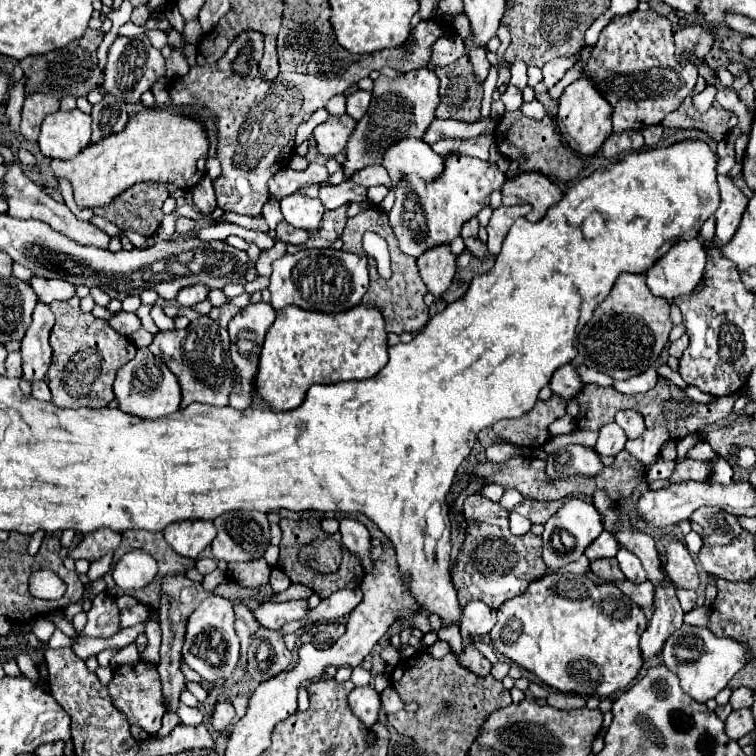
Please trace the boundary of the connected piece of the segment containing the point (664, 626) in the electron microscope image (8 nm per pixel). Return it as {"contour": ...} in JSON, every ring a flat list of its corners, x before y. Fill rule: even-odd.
{"contour":[[667,576,667,588,653,588,653,606,655,614,649,622,649,628,641,636,643,658,659,654,665,640,683,624,683,610,679,608,675,586,671,584,669,576]]}

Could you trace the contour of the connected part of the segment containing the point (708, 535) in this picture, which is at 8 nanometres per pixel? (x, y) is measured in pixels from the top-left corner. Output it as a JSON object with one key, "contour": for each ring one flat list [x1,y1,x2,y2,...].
{"contour":[[703,506,691,514,691,522,697,522,705,532,705,544,729,544,743,528,737,518,721,508]]}

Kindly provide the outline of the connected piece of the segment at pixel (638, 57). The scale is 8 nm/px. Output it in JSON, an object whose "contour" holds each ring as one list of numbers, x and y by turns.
{"contour":[[633,10,625,16,617,16,611,24,607,24,599,34,599,42,591,50,591,58,583,66,583,74,597,84,601,96,613,106,613,132,643,130,647,126,661,124,661,120,669,112,681,106,681,102,693,92,697,82,697,66,675,56,671,22,653,10]]}

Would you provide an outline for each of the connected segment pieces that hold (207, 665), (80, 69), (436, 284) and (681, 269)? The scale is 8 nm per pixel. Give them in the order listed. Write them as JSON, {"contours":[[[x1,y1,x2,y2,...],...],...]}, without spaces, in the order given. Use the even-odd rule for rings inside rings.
{"contours":[[[209,596,199,604,199,608,187,620,185,644,183,644,185,662,207,682,223,684,231,678,233,668,239,660,239,636,233,630,233,602,223,596]],[[87,28,85,36,73,40,69,46,47,52,47,54,35,54,35,56,27,56,23,58,19,64,23,68,23,72,27,74,27,82,25,82,25,92,51,92,57,98,63,96,87,96,93,88,99,88,103,82,103,74,97,66,97,46,103,40,103,32,101,30,91,30]],[[441,244,441,248,429,248,417,258,419,274,435,298,439,298,451,286,455,276,455,258,457,256,453,256,447,244]],[[699,238,677,242,653,264,651,270,645,272,651,294,665,300,691,294,701,282,705,260,705,246,699,242]]]}

